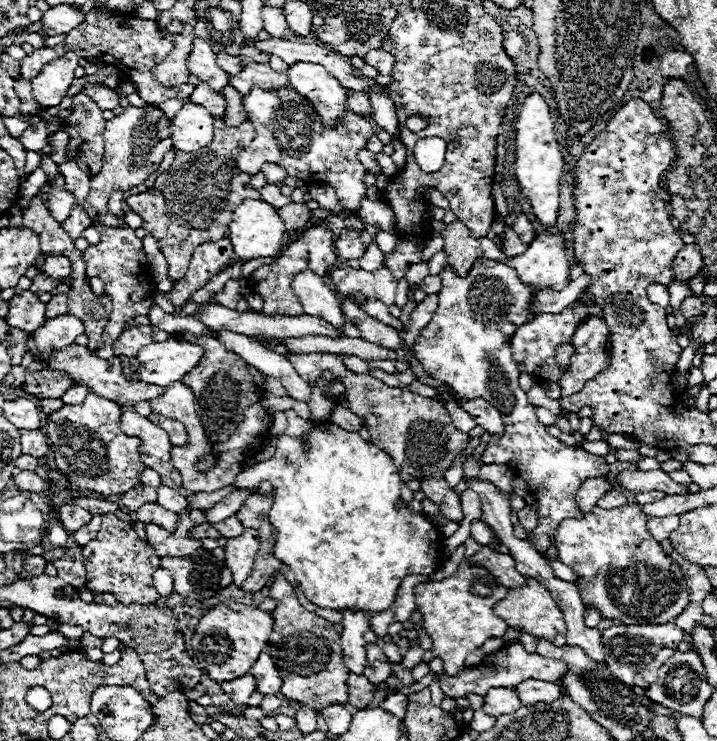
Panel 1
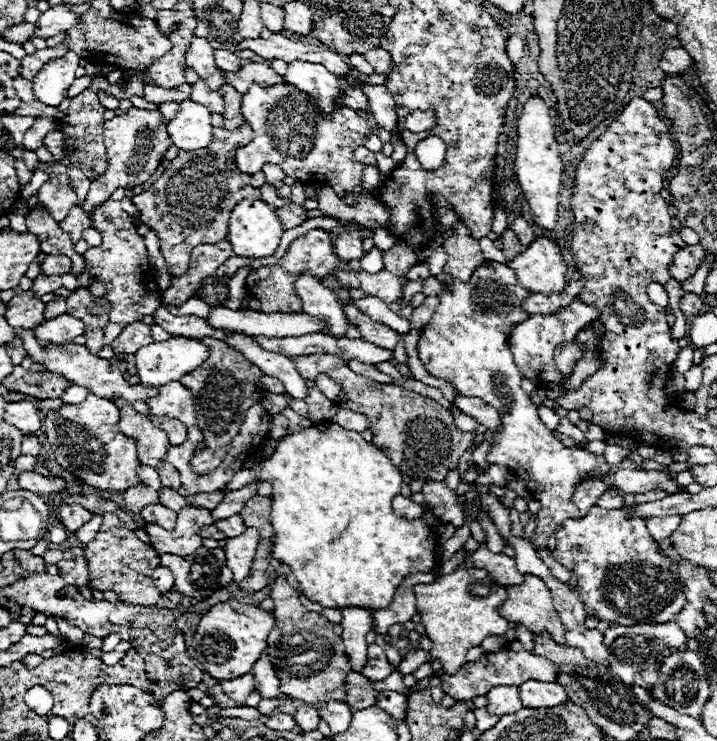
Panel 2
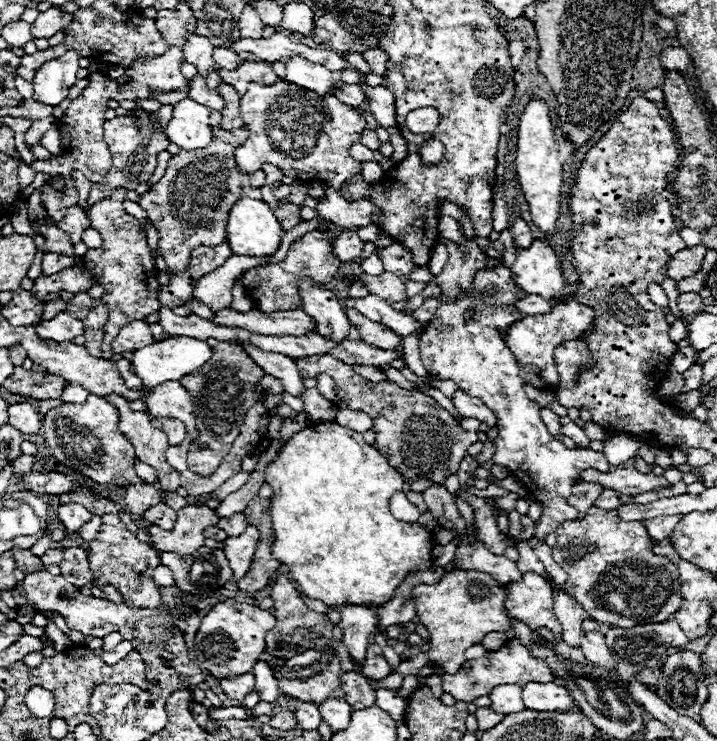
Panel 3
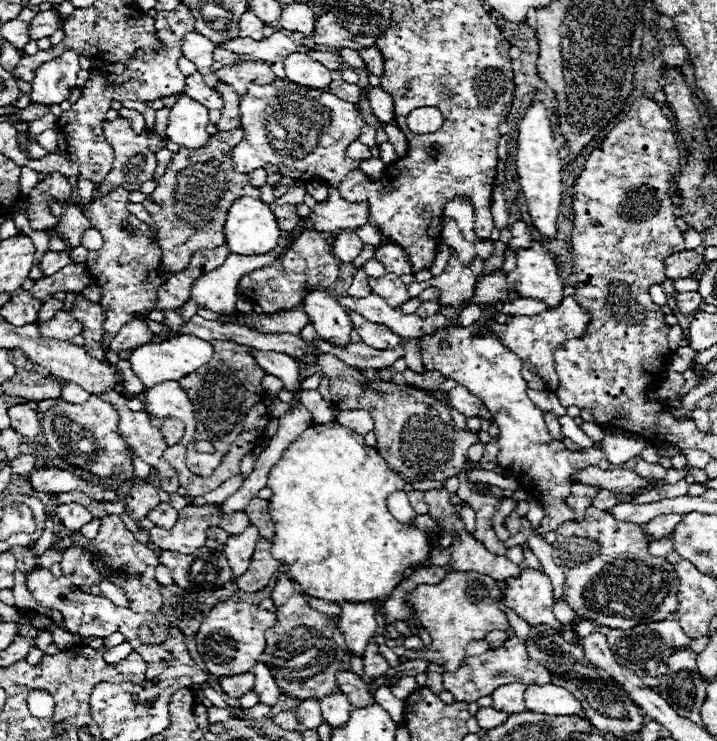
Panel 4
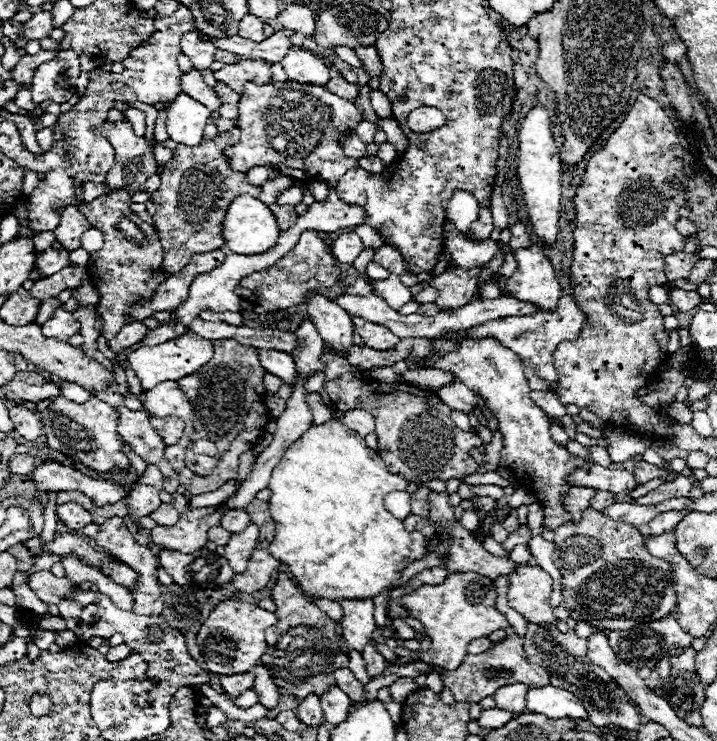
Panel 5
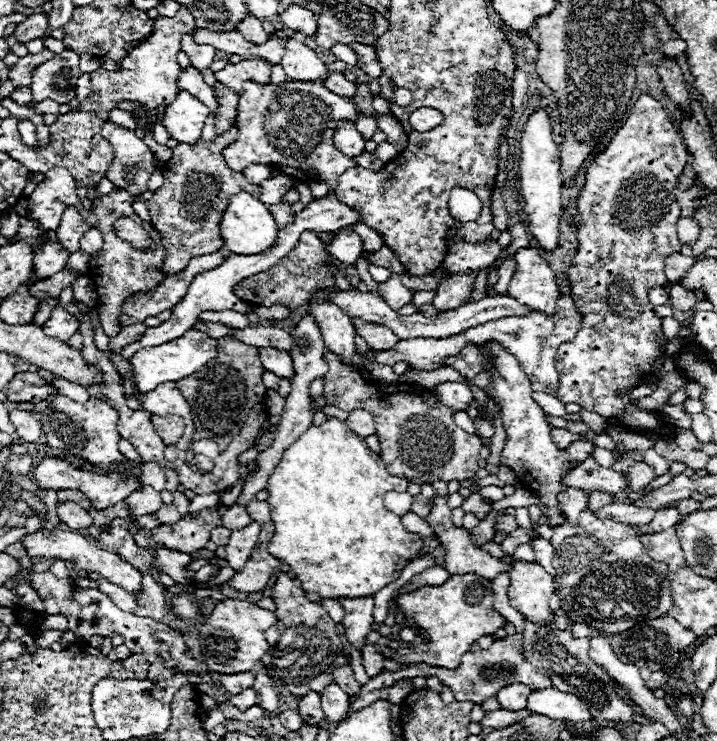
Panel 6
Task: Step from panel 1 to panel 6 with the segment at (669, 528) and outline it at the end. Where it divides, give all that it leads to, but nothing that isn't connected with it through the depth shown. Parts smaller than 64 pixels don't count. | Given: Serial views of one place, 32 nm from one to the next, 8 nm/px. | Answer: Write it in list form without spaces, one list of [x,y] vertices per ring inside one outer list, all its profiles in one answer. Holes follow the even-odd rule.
[[[660,508],[660,510],[654,514],[654,520],[646,526],[646,530],[648,530],[646,534],[668,530],[668,528],[672,528],[678,520],[680,520],[680,512],[678,512],[676,508]]]

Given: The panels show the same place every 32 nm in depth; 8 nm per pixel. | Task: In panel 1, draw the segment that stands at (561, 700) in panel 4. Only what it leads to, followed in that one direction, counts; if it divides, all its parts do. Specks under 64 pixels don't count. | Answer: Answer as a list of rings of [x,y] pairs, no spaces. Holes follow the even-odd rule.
[[[524,680],[522,684],[516,686],[516,692],[522,700],[522,704],[538,704],[538,702],[554,702],[562,696],[560,686],[554,682],[542,682],[542,680]]]

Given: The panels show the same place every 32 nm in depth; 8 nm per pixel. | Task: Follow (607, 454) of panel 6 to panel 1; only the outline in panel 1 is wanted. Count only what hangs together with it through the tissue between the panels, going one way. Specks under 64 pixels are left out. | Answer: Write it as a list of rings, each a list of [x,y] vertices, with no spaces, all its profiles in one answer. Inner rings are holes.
[[[482,258],[480,262],[474,264],[468,278],[464,278],[464,280],[458,278],[446,266],[442,268],[440,278],[442,278],[442,290],[438,292],[438,308],[436,308],[432,320],[422,328],[422,332],[416,340],[416,346],[414,346],[416,358],[420,360],[420,364],[432,378],[446,382],[452,388],[454,396],[460,396],[466,400],[482,396],[486,402],[490,402],[490,404],[494,404],[494,408],[498,408],[502,422],[504,422],[504,434],[491,437],[484,450],[484,462],[486,464],[506,464],[506,466],[514,468],[514,472],[526,480],[532,498],[538,502],[538,526],[534,528],[534,532],[530,534],[528,540],[530,540],[530,544],[534,544],[534,548],[538,552],[546,552],[550,538],[556,534],[556,528],[560,526],[562,520],[584,518],[584,514],[580,512],[580,508],[574,502],[574,496],[576,496],[580,484],[592,476],[608,474],[610,468],[608,468],[604,456],[594,456],[580,446],[568,448],[558,438],[550,436],[546,426],[542,422],[538,422],[538,418],[536,418],[536,412],[534,412],[536,406],[530,404],[526,392],[520,388],[520,382],[518,382],[520,370],[510,352],[510,336],[516,332],[516,328],[520,324],[524,324],[530,318],[528,300],[532,296],[532,290],[518,280],[514,268],[510,268],[498,260]]]

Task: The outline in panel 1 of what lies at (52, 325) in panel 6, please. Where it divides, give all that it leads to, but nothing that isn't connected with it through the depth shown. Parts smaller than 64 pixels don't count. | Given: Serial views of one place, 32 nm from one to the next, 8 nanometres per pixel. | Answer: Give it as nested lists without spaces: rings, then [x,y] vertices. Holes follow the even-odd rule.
[[[64,314],[46,320],[38,332],[32,332],[32,338],[38,342],[38,348],[48,354],[50,350],[60,350],[74,344],[74,338],[84,334],[84,324],[76,316]]]

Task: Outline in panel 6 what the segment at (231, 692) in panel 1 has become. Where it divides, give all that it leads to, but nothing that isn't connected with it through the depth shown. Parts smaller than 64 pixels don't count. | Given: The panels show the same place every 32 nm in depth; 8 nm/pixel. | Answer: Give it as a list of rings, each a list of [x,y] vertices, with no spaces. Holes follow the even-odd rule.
[[[240,672],[240,674],[220,674],[220,684],[228,694],[240,694],[246,688],[252,688],[254,684],[252,672]]]

